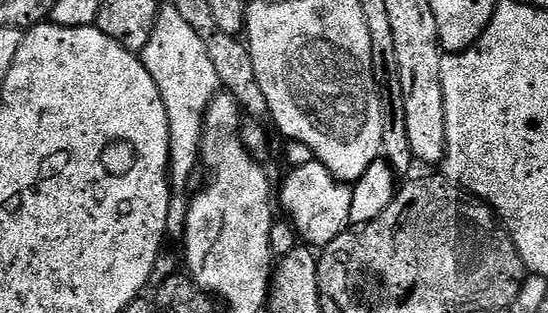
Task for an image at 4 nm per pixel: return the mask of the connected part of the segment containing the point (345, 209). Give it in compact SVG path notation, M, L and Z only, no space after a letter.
M316 160L288 172L283 186L277 189L277 205L284 209L286 220L298 234L298 240L311 247L328 245L337 235L346 233L351 220L349 207L353 207L352 186L338 181L326 167Z

